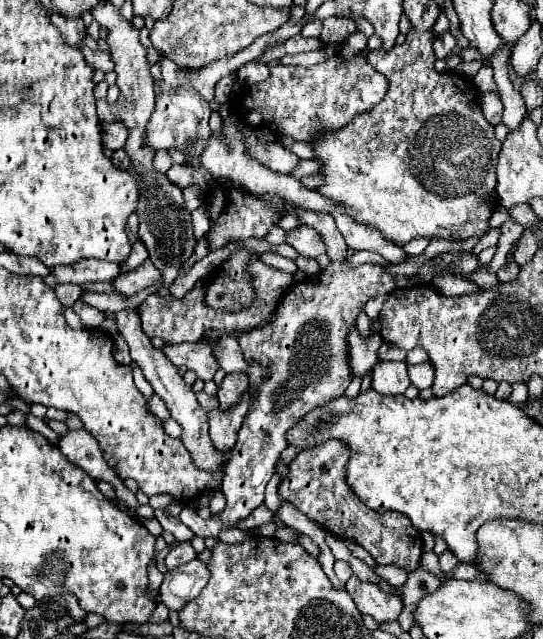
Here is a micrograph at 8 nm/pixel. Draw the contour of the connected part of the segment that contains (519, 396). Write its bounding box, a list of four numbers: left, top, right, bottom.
[507,383,527,405]

